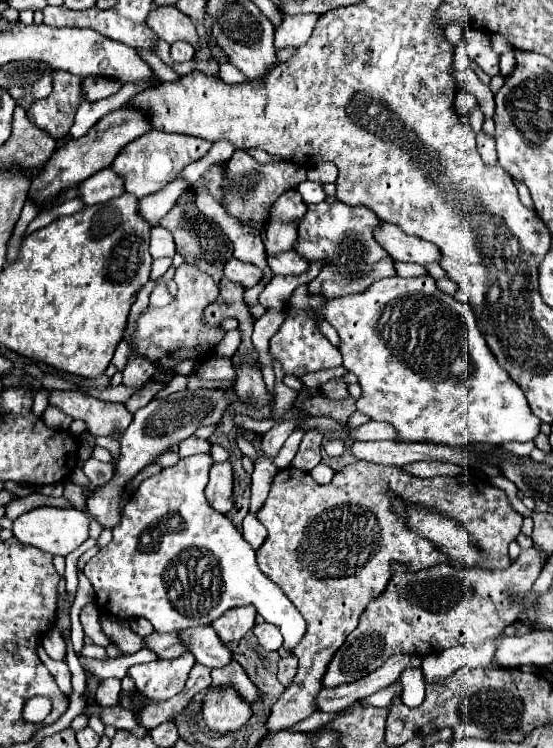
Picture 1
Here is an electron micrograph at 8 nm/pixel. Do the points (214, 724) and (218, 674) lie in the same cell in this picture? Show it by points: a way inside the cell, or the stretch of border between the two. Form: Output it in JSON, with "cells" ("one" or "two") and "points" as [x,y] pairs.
{"cells":"two","points":[[212,689],[215,689],[216,687],[225,686],[235,687],[235,690],[237,690],[237,692],[240,692],[250,702],[250,705],[252,705]]}

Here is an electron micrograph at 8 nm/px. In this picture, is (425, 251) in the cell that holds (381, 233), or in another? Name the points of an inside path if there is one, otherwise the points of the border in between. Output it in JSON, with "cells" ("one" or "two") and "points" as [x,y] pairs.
{"cells":"one","points":[[402,246]]}

